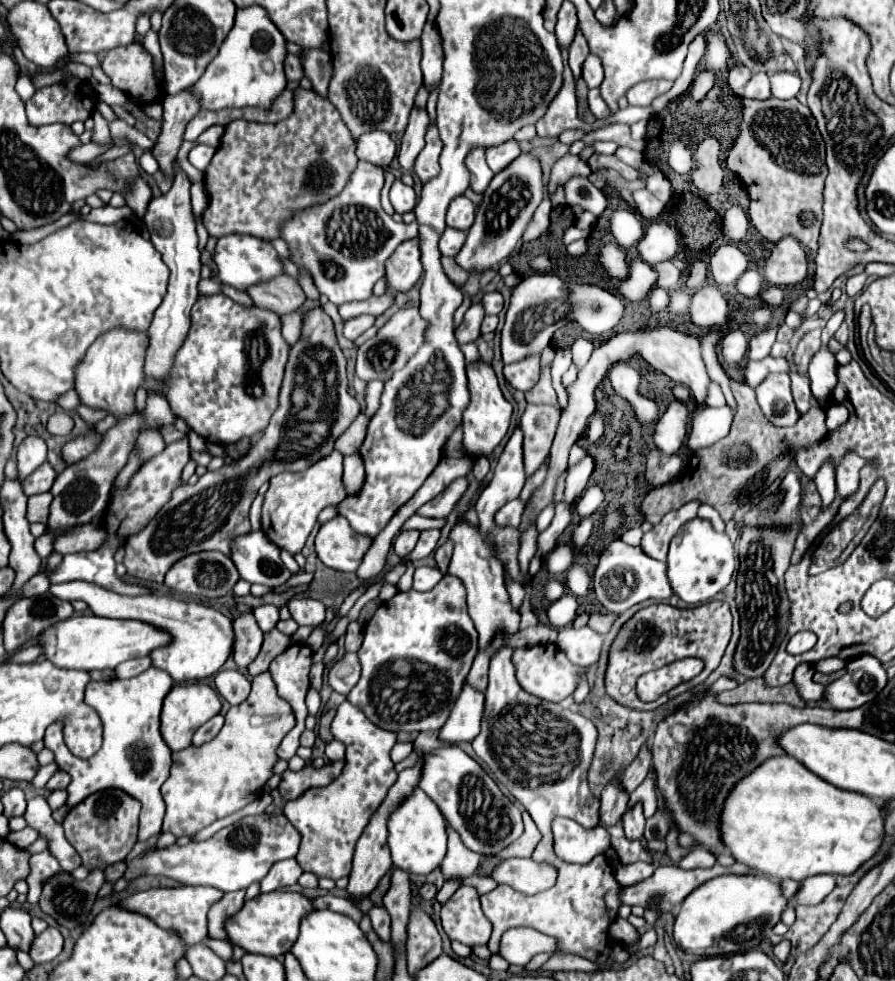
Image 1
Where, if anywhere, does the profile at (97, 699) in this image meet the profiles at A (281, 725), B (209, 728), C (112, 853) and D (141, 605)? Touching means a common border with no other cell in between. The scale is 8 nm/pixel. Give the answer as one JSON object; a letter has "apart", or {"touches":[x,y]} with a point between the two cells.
{"A":{"touches":[161,794]},"B":"apart","C":{"touches":[124,792]},"D":{"touches":[166,672]}}

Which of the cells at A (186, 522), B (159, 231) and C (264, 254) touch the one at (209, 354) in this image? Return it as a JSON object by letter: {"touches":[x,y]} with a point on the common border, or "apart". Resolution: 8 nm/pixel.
{"A":{"touches":[278,391]},"B":{"touches":[180,345]},"C":{"touches":[210,294]}}

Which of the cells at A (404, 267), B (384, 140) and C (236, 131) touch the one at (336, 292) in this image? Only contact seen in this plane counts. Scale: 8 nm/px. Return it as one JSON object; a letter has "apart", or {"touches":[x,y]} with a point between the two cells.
{"A":{"touches":[390,256]},"B":{"touches":[372,163]},"C":{"touches":[323,204]}}

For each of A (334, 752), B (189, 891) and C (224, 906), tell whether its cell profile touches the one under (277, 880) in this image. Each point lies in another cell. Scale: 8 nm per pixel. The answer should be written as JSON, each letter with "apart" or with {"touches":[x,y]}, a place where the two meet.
{"A":"apart","B":"apart","C":"apart"}

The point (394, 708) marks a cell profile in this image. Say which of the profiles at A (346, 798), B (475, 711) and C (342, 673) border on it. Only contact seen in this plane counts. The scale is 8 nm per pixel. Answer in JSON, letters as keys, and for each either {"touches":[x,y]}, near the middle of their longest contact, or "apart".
{"A":{"touches":[368,718]},"B":{"touches":[450,707]},"C":{"touches":[359,674]}}

